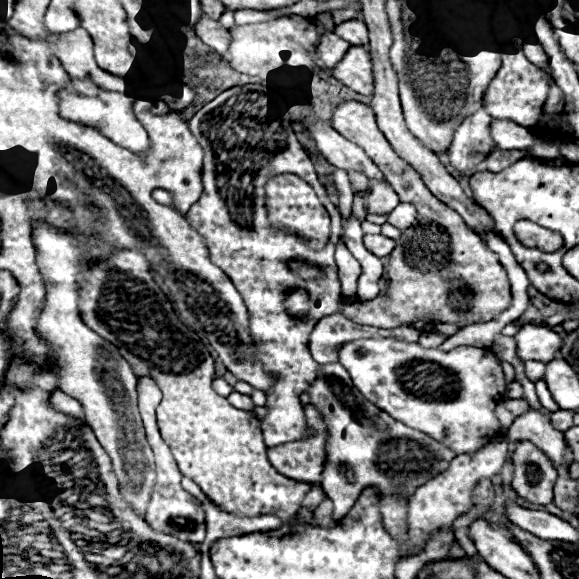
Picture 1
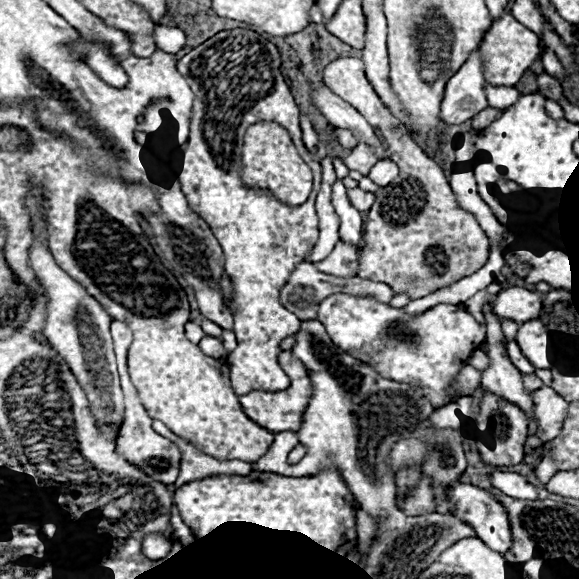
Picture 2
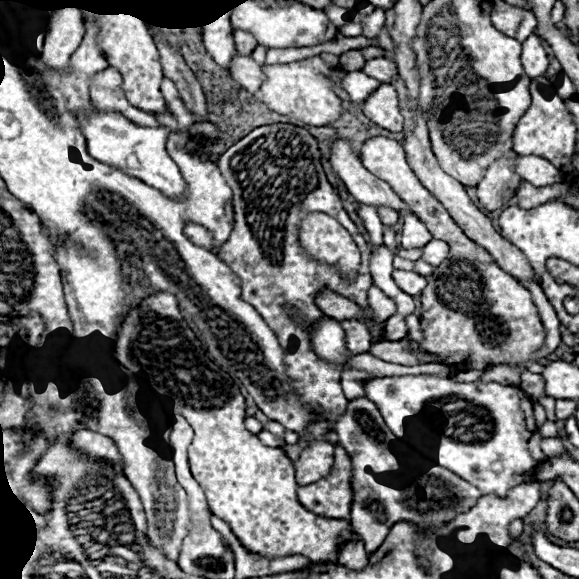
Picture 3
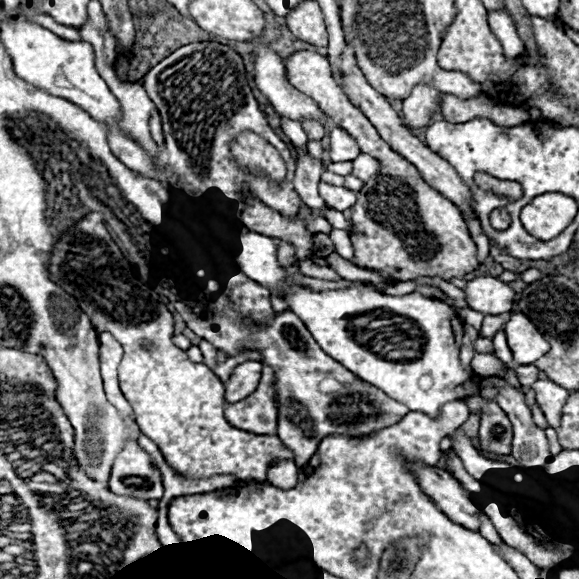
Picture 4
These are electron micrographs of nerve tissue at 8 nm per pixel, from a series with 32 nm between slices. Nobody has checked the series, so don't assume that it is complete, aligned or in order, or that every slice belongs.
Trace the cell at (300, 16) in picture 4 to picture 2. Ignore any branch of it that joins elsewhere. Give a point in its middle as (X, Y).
(349, 22)

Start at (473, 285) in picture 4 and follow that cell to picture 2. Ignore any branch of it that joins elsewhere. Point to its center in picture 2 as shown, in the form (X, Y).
(518, 304)

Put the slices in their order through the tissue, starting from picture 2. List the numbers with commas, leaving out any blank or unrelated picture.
2, 1, 3, 4

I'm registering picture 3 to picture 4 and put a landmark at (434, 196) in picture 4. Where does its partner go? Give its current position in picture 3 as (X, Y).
(506, 281)

